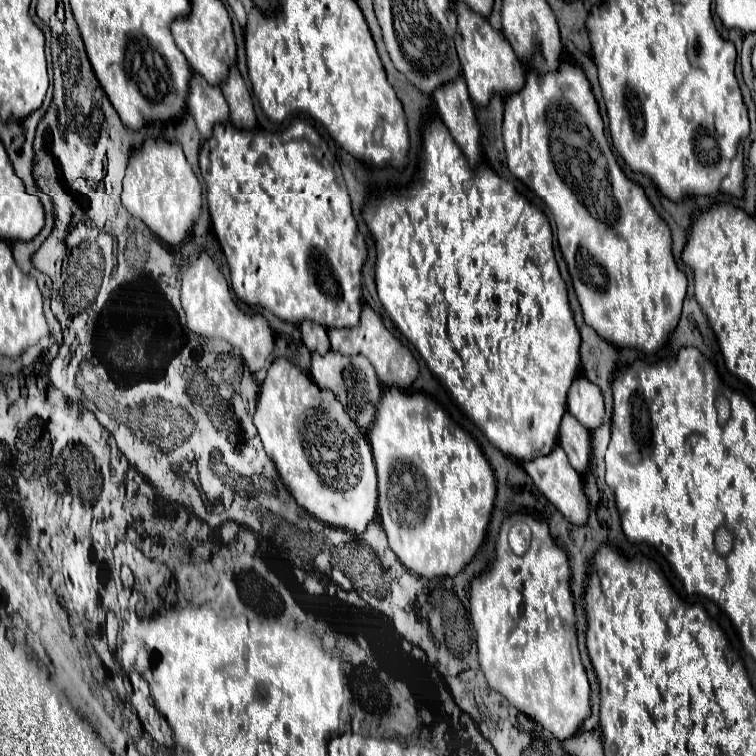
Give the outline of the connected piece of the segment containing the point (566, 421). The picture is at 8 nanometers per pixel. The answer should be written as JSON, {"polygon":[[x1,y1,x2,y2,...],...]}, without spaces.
{"polygon":[[570,413,564,415,560,425,560,445,566,451,570,465,584,475,592,465,592,445,590,445,590,431,578,423]]}

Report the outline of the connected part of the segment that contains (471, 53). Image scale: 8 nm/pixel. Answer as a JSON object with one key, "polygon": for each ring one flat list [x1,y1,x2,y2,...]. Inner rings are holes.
{"polygon":[[464,3,454,5,454,13,458,19,458,35,456,35,456,51,462,63,462,75,468,85,470,99,476,107,486,107,488,101,492,99,494,93,510,95,512,91,520,91,524,87,526,79,526,69,514,55,510,43,494,31,488,23,488,19,480,17,472,9,468,9]]}

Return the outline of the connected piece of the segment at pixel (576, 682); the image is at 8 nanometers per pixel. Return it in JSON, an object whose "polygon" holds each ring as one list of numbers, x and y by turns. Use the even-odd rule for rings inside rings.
{"polygon":[[510,517,504,520,496,541,496,556,492,569,472,581,470,615,476,629,480,667,490,687,502,693,510,705,518,707,518,711,540,723,558,741,564,741,572,737,580,729,582,721,590,715,590,683,576,645,576,613,570,589,572,571,568,555,552,539,548,523,532,517,528,517,526,523,532,531,530,549,522,557,514,557,508,545,512,521]]}

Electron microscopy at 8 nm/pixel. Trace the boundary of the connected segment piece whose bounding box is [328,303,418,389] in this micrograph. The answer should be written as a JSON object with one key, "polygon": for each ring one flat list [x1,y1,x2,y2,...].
{"polygon":[[364,303,362,307,362,317,360,317,360,325,354,329,330,329,328,331,330,341,332,341,332,351,338,353,346,353,346,355,358,355,362,353,364,357,368,357,378,373,378,379,384,387,400,387,400,389,408,389,416,377,418,377,418,361,414,359,414,355,410,353,410,349,406,345,402,345,380,321,380,317]]}

